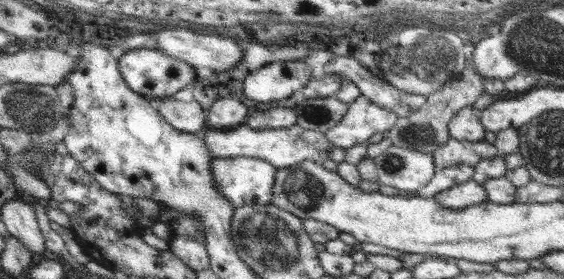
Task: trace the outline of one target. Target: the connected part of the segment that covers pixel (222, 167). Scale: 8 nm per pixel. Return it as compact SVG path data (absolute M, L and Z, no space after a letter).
M250 157L216 159L212 163L212 174L218 192L236 208L252 205L271 205L275 201L275 184L279 170L265 160Z

